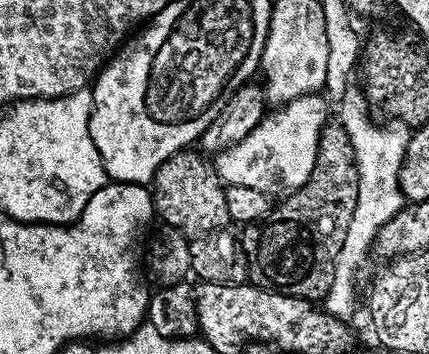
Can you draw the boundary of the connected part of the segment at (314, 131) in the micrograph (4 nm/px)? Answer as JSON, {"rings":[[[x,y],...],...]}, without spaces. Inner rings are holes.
{"rings":[[[309,95],[273,108],[250,135],[221,149],[214,157],[214,168],[225,186],[254,187],[269,195],[287,195],[300,189],[314,171],[320,133],[329,120],[330,105],[323,96]]]}

